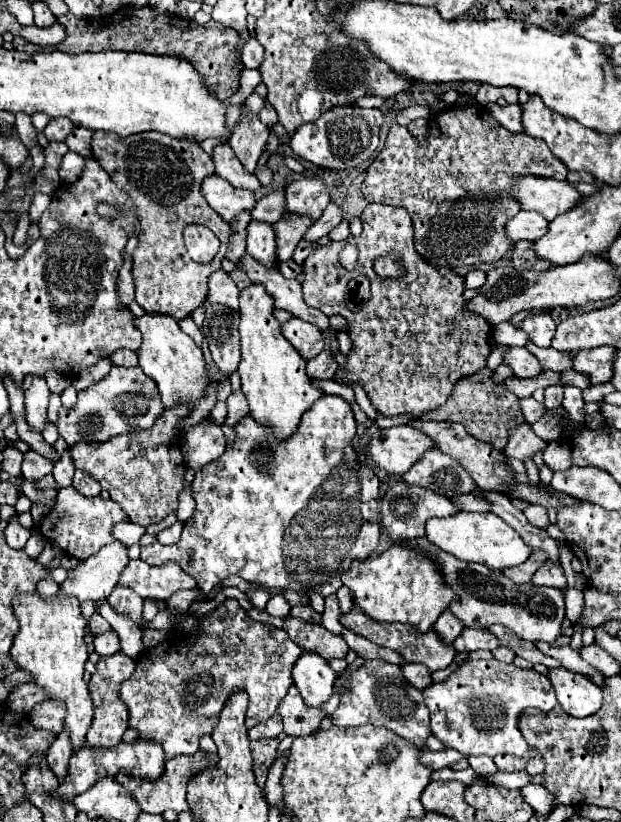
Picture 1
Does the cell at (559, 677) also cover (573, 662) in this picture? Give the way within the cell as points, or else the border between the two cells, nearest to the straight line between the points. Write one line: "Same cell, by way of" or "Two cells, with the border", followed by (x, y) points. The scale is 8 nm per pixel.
Two cells, with the border (560, 667), (566, 668), (571, 672), (587, 675), (589, 678), (592, 678), (593, 682), (595, 682), (595, 684), (598, 684), (601, 688)

